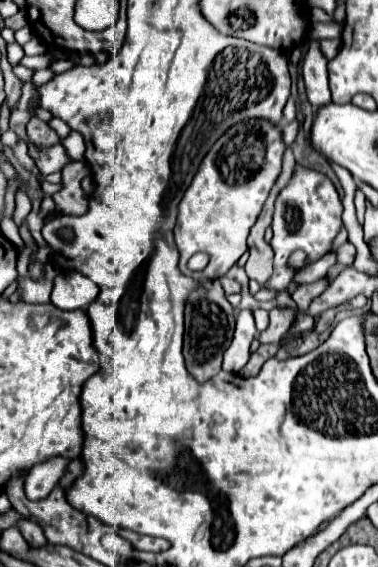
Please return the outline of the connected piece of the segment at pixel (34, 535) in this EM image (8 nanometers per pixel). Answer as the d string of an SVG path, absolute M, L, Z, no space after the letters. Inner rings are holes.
M22 518L22 520L18 522L18 530L20 530L22 536L28 540L30 546L44 546L44 544L46 544L46 536L44 536L42 528L40 528L36 522L32 522L32 520L28 520L28 518Z

